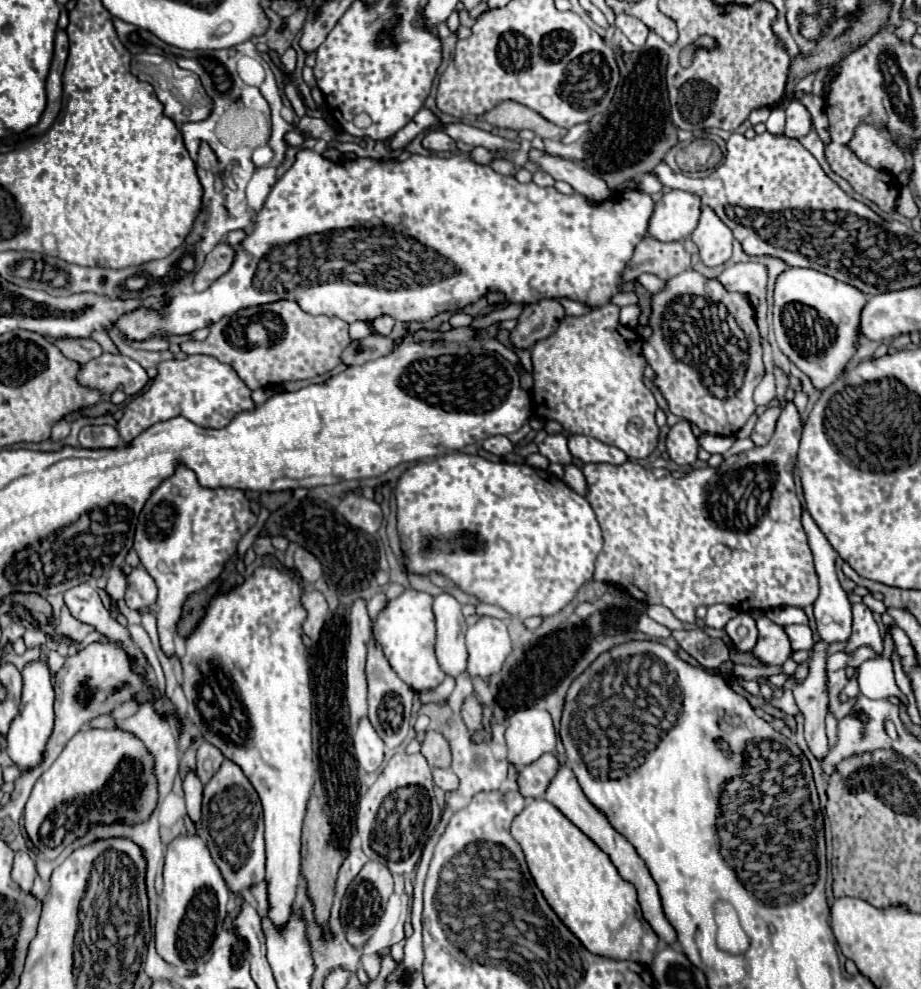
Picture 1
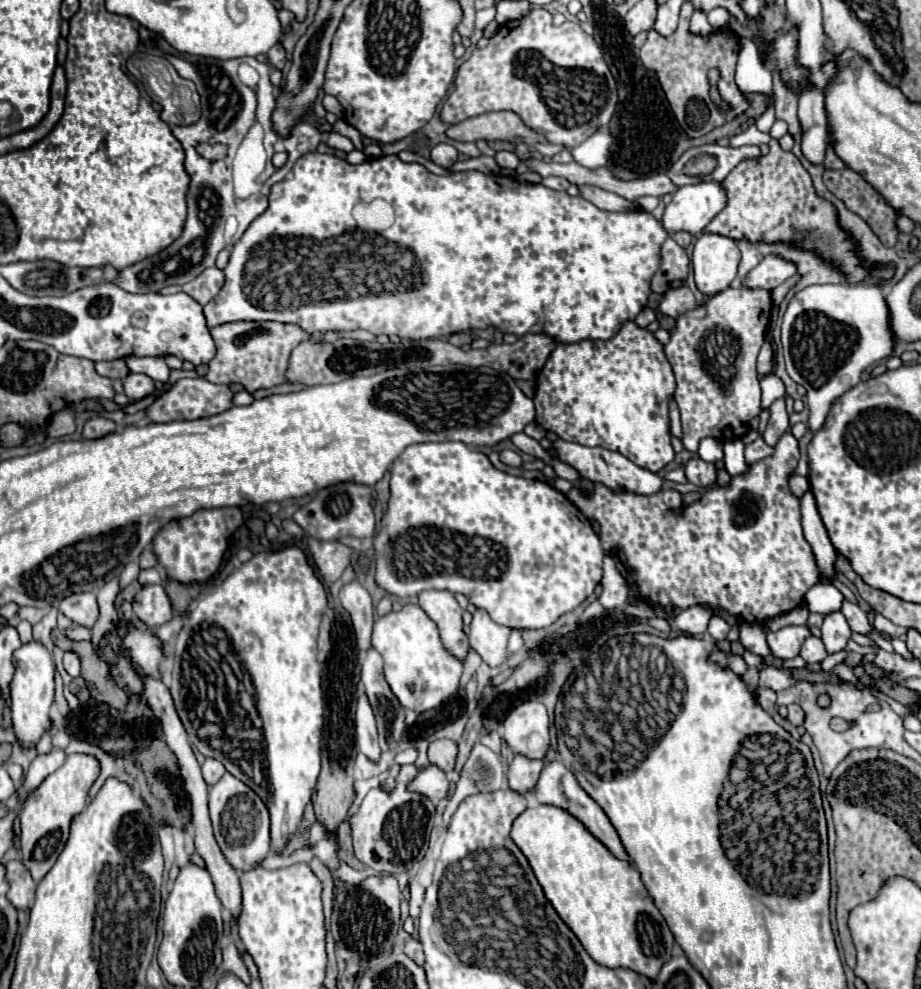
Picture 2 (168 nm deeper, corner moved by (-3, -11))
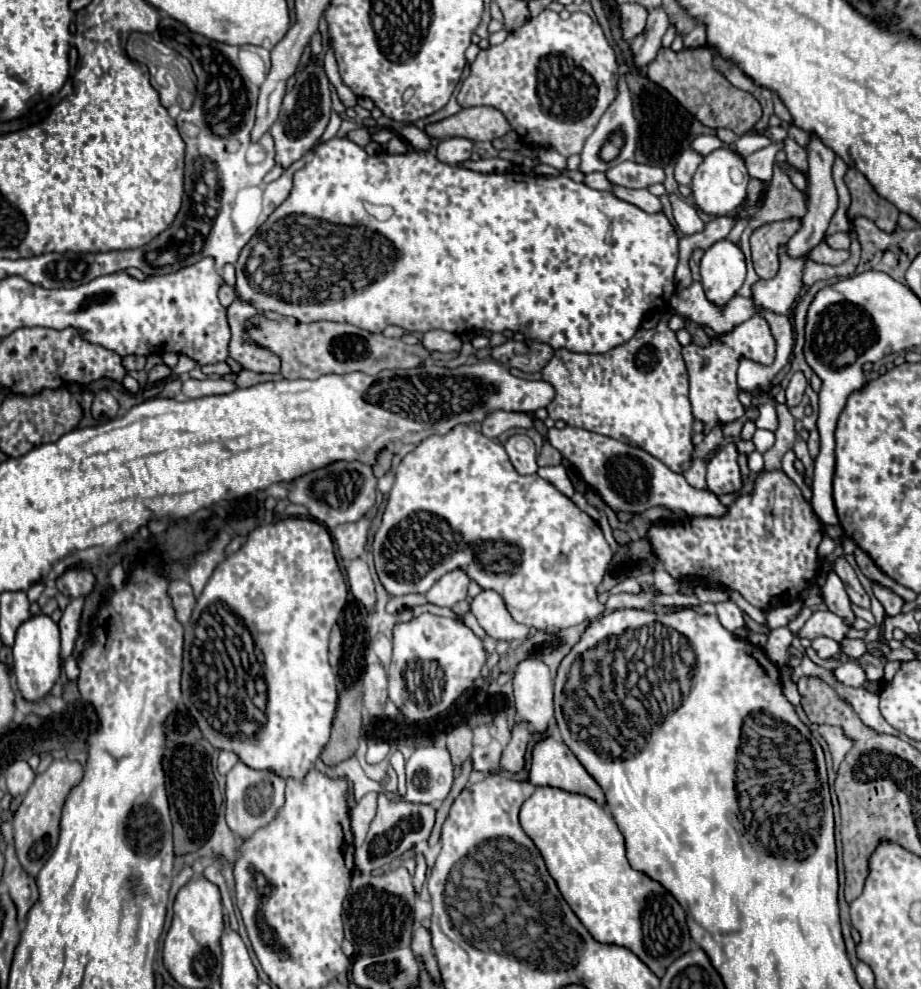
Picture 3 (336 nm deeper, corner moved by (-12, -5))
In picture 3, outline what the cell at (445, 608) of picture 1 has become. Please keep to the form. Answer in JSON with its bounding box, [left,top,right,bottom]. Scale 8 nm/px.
[427,569,469,607]

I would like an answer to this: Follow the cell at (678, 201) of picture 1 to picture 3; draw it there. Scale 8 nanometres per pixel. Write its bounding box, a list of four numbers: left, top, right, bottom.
[691,147,751,215]

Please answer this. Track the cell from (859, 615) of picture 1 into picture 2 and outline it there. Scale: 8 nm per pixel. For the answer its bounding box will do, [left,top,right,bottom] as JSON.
[840,599,872,635]

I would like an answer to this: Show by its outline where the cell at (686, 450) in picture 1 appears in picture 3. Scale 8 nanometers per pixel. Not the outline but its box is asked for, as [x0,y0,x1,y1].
[707,445,743,495]

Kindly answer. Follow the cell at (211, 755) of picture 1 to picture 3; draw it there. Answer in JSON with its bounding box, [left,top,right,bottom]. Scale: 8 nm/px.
[219,751,239,775]

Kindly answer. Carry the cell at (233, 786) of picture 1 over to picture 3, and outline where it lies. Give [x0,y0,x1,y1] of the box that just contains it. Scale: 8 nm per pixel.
[227,763,285,837]

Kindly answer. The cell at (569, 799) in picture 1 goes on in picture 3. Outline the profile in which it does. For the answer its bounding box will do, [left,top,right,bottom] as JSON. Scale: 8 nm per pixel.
[529,737,605,805]

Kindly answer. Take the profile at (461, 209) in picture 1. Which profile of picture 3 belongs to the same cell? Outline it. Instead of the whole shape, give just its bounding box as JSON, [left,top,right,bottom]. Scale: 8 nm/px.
[235,139,679,353]

